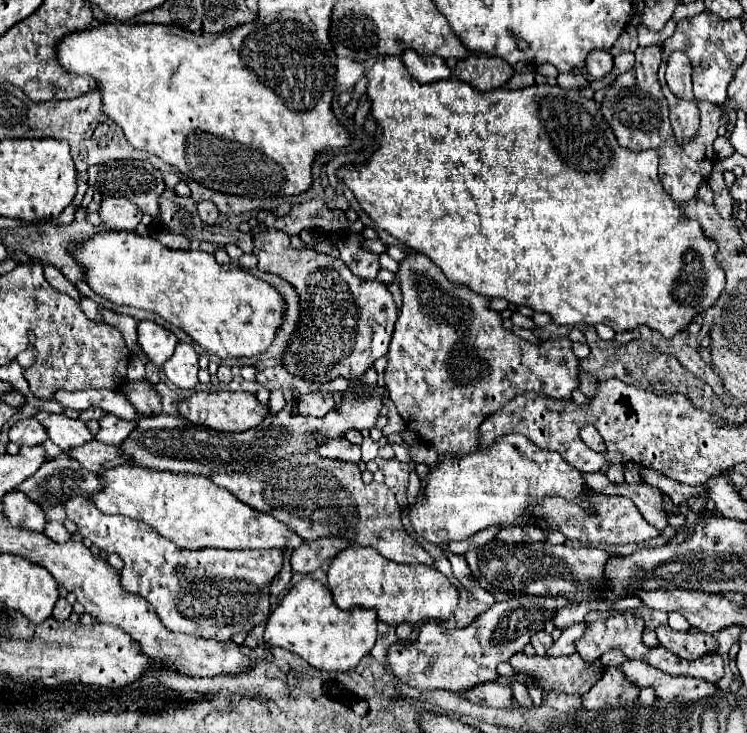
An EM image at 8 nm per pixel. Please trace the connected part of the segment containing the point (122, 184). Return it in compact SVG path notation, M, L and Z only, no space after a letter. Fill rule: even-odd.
M115 160L115 162L91 166L87 174L89 174L89 186L101 192L103 196L129 198L151 218L159 214L159 196L165 192L165 180L163 180L163 174L153 164L141 162L141 160Z

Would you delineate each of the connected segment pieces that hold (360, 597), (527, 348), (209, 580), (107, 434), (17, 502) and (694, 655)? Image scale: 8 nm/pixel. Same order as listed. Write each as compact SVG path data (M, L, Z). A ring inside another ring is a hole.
M357 546L345 548L333 558L327 578L333 600L341 610L353 610L357 606L375 608L379 620L389 626L403 622L415 626L423 620L447 620L459 604L459 590L433 566L401 566L381 558L377 550L357 550Z
M407 252L399 262L397 278L401 282L403 306L387 352L385 382L407 428L415 430L429 446L435 446L439 454L445 450L449 454L453 450L475 450L481 424L517 394L543 392L555 400L571 400L573 390L579 388L579 360L571 352L569 338L535 345L515 336L503 328L501 314L489 308L489 298L475 294L469 286L447 280L441 268L423 252Z
M85 494L68 500L65 510L83 538L91 540L99 550L107 550L109 554L117 552L123 558L121 584L125 590L141 594L169 630L213 640L231 640L233 634L247 634L269 616L269 584L281 570L281 550L265 550L263 554L221 548L181 550L161 538L151 526L133 522L127 516L103 514Z
M107 414L105 418L99 420L99 426L101 428L95 434L95 440L101 442L101 444L117 446L117 444L121 444L129 436L129 432L133 430L135 422L127 422L127 420L121 420L121 418L113 416L113 414Z
M11 490L1 498L3 514L11 522L11 526L43 532L45 526L45 514L43 508L37 506L33 500L29 500L21 490Z
M663 624L655 628L659 644L673 654L679 654L685 660L697 660L701 654L717 650L717 640L709 634L691 634L691 632L677 632L671 626Z

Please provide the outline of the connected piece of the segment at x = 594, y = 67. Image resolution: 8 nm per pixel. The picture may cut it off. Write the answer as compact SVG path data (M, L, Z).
M593 50L585 60L585 70L591 80L601 80L613 68L613 56L605 50Z

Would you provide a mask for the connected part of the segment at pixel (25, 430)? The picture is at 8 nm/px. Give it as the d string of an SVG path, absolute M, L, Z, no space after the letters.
M27 418L27 420L15 422L9 428L9 440L19 446L37 446L43 440L47 440L47 434L45 434L45 428L35 418Z

